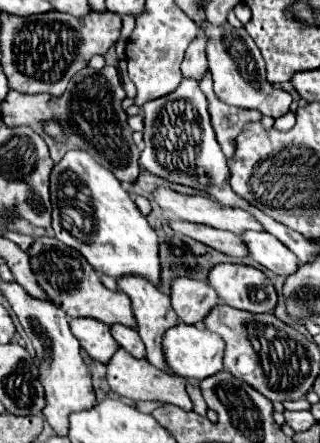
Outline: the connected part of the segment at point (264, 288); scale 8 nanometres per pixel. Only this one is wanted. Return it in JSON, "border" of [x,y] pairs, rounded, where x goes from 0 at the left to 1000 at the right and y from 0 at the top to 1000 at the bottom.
{"border":[[[694,594],[656,612],[650,639],[675,652],[688,684],[700,684],[700,688],[719,688],[719,693],[738,693],[756,702],[781,702],[781,707],[850,707],[863,698],[863,684],[869,684],[863,652],[813,607],[794,607],[775,598]]]}

